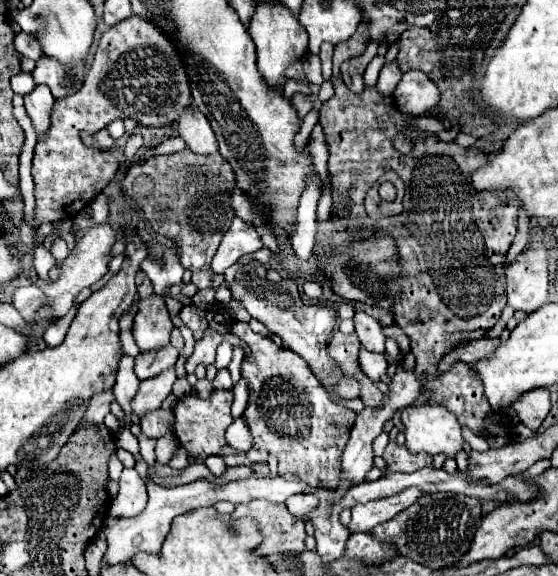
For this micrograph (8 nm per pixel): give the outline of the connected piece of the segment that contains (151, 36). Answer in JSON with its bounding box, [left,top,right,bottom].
[32,16,192,226]

